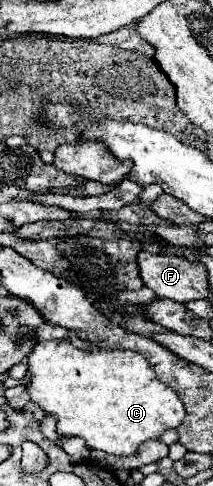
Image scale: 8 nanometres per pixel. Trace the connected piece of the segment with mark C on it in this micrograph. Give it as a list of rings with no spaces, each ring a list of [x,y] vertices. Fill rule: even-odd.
[[[40,342],[28,354],[28,372],[24,376],[26,390],[46,414],[56,418],[56,432],[66,438],[82,438],[88,448],[102,450],[114,456],[132,456],[140,444],[158,438],[164,430],[176,428],[184,414],[184,404],[178,394],[162,384],[142,354],[130,350],[80,350],[70,342]]]

